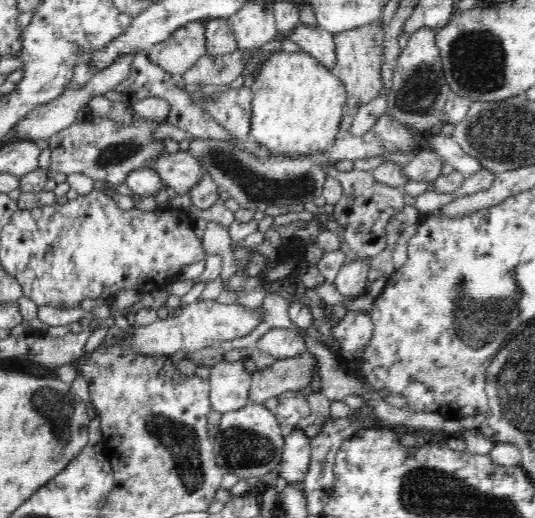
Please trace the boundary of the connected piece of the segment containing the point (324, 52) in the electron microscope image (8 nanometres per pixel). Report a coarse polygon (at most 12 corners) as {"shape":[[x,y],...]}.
{"shape":[[297,25],[288,36],[334,71],[333,35],[320,26]]}

